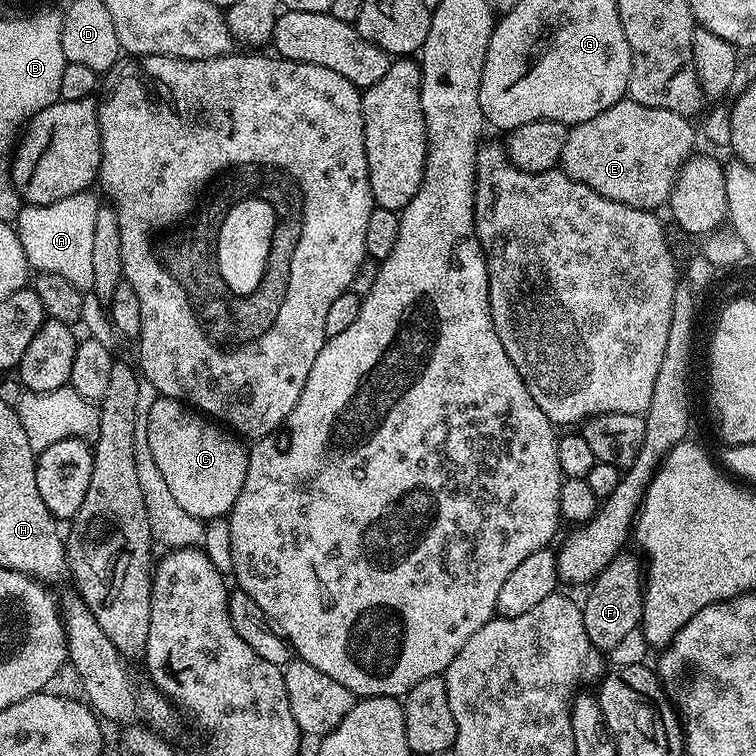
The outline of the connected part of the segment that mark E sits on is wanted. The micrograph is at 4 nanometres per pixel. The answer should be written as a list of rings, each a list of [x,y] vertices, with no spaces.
[[[625,98],[610,110],[569,127],[559,167],[570,178],[614,202],[656,210],[659,204],[667,205],[681,168],[697,151],[698,132],[692,129],[692,123],[674,110],[642,106]]]

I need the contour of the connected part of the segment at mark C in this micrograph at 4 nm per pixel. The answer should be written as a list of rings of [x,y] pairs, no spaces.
[[[161,395],[155,399],[146,408],[146,443],[158,470],[162,470],[170,494],[194,518],[207,522],[227,517],[234,502],[238,502],[238,494],[242,494],[242,482],[246,482],[249,449],[243,448],[241,441],[219,423],[193,410],[183,400]]]

